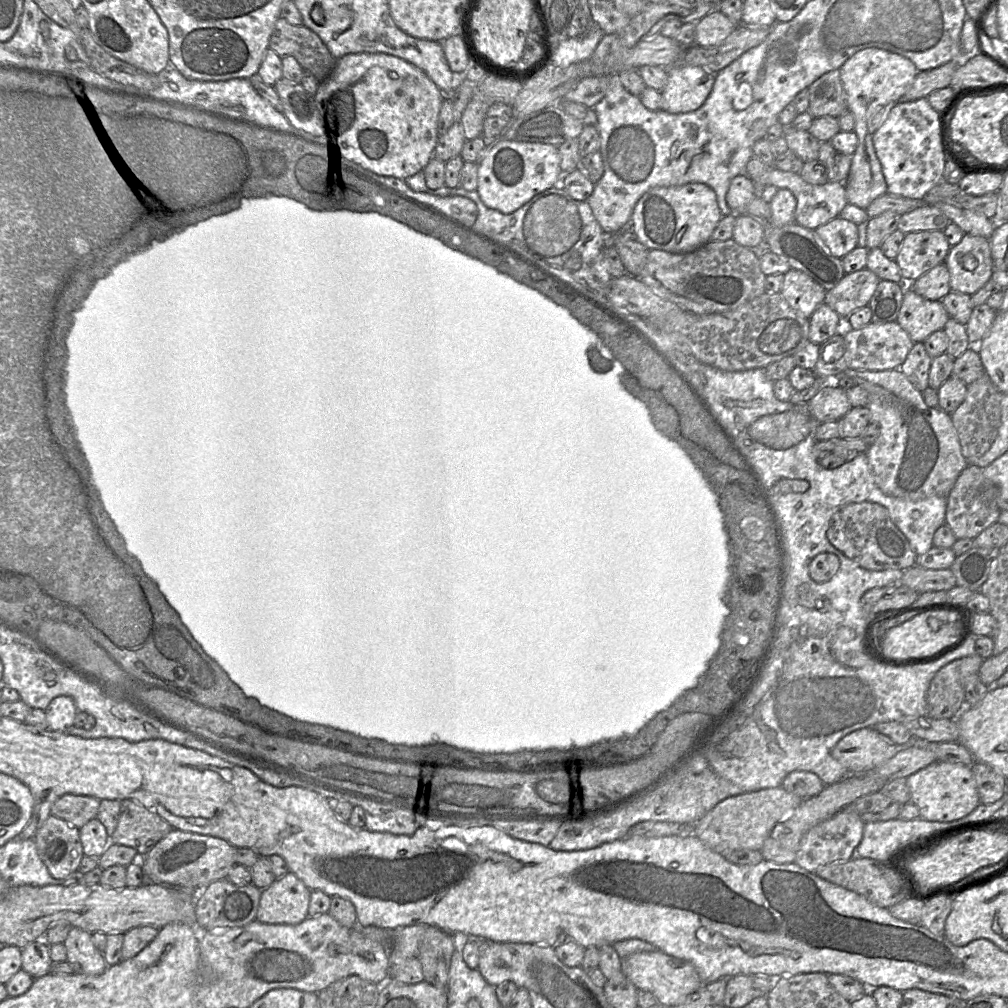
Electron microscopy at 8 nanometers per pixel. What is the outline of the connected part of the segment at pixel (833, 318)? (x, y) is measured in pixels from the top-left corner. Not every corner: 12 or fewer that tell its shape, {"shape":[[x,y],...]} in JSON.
{"shape":[[820,304],[809,318],[809,341],[820,345],[845,317]]}

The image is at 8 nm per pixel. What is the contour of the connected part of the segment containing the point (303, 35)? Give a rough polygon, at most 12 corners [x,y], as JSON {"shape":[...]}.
{"shape":[[282,17],[269,48],[319,82],[337,63],[316,33]]}

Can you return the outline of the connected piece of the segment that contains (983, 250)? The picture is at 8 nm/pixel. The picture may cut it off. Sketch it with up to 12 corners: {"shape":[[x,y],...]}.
{"shape":[[965,233],[944,263],[950,289],[973,295],[992,277],[990,239]]}

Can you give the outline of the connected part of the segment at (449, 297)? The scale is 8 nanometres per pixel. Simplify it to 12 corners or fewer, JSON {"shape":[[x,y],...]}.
{"shape":[[286,197],[97,280],[126,547],[294,719],[634,735],[716,497],[596,337]]}

